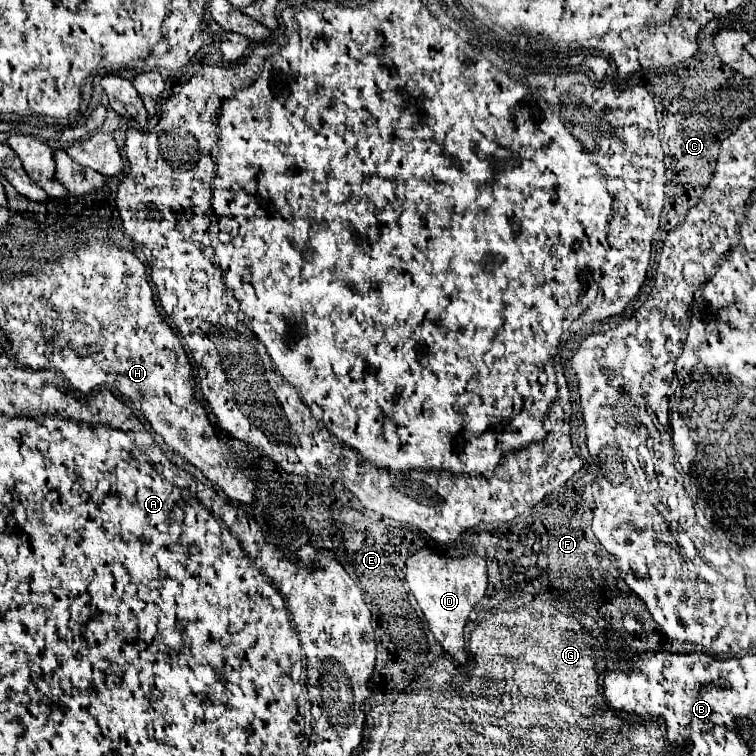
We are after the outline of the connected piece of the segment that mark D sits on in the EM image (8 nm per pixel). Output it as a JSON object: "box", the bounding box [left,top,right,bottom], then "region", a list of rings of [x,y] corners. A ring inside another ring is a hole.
{"box":[406,548,488,664],"region":[[[426,548],[416,550],[406,560],[406,582],[410,584],[410,590],[424,612],[428,628],[436,636],[440,646],[458,664],[466,664],[468,654],[464,650],[464,626],[468,622],[468,614],[484,598],[488,586],[484,558],[476,554],[464,558],[450,558],[450,556],[440,556],[436,552],[428,552]]]}

